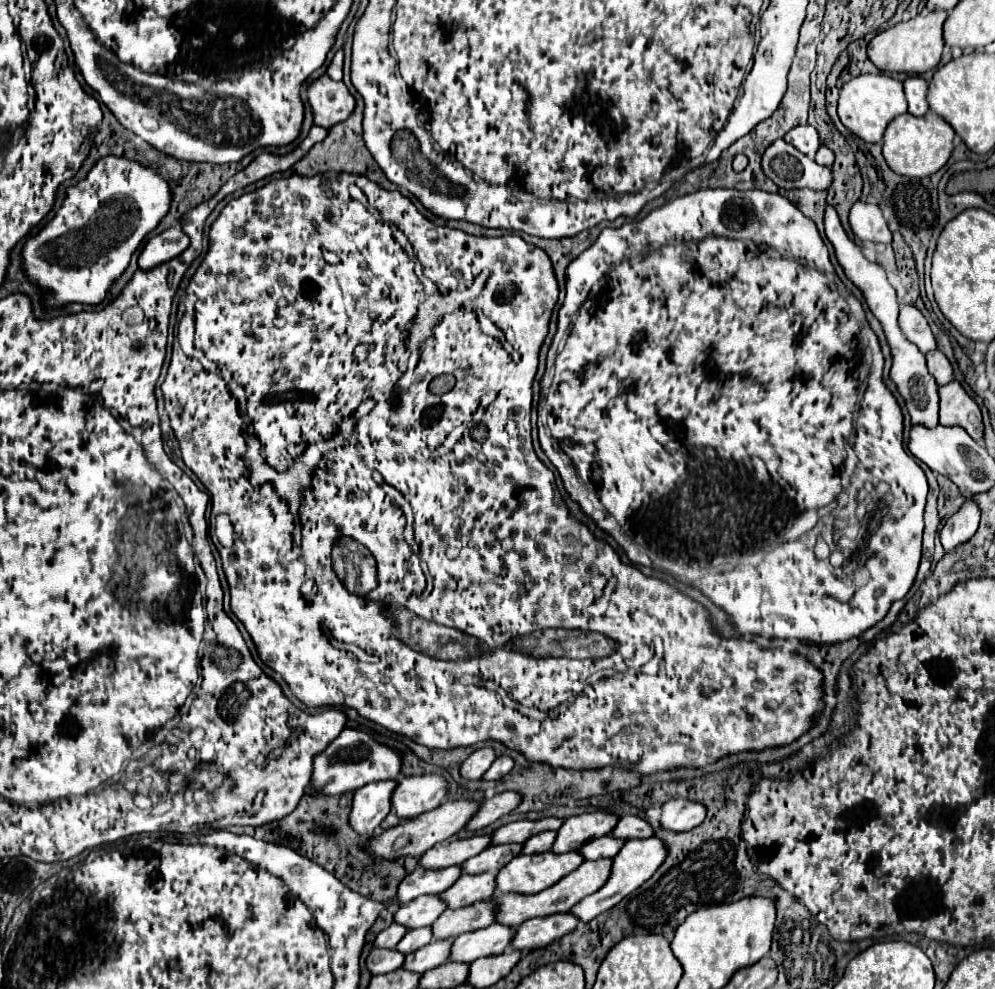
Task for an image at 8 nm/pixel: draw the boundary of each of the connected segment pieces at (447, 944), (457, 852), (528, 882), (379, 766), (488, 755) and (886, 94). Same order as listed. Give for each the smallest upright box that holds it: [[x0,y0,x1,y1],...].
[[405,940,453,972],[421,836,491,868],[497,850,585,894],[311,728,403,794],[461,748,497,780],[839,74,907,142]]

